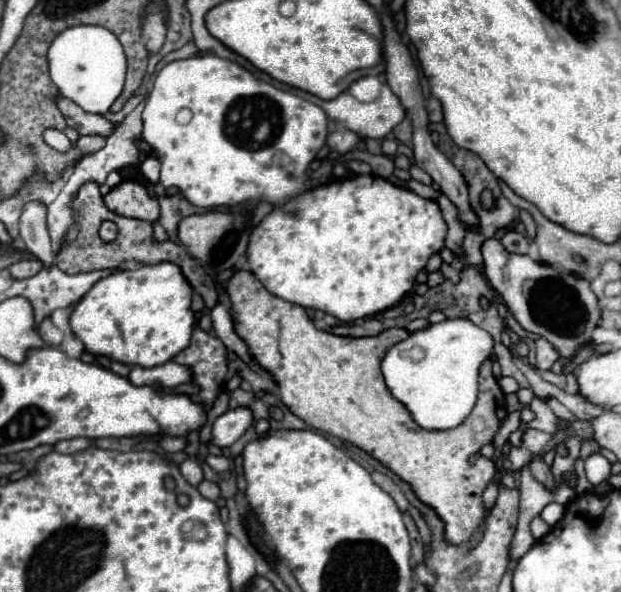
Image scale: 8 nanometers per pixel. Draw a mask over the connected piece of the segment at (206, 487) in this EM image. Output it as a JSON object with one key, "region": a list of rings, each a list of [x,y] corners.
{"region":[[[201,481],[201,485],[197,487],[199,493],[211,501],[217,501],[219,499],[219,485],[213,483],[213,481]]]}

